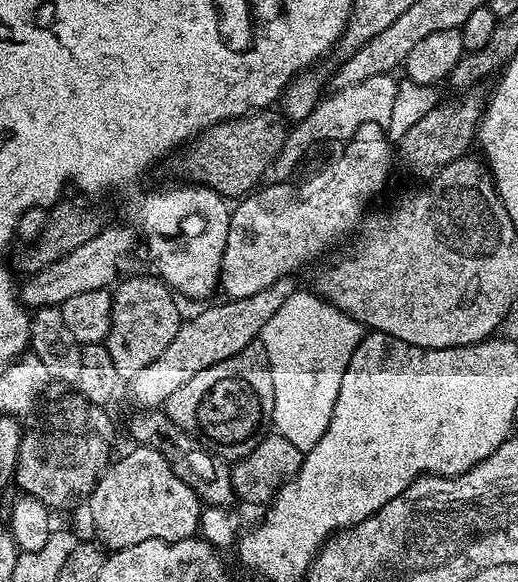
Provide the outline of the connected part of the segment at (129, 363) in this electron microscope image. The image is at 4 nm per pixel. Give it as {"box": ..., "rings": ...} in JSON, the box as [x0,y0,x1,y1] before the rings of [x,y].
{"box":[105,274,181,380],"rings":[[[148,274],[120,281],[113,290],[111,327],[105,345],[109,356],[113,356],[113,368],[117,368],[123,380],[137,376],[137,372],[153,364],[153,360],[169,348],[181,325],[177,298],[171,287],[162,278]]]}

